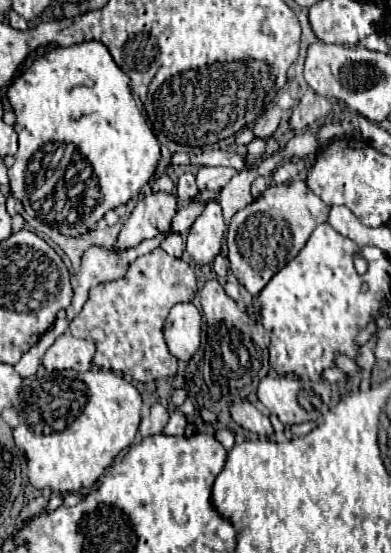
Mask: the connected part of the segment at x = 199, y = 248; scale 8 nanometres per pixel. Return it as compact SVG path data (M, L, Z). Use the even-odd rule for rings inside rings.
M210 202L206 210L196 218L186 240L186 254L198 266L206 266L220 254L220 240L224 232L222 208L218 202Z

